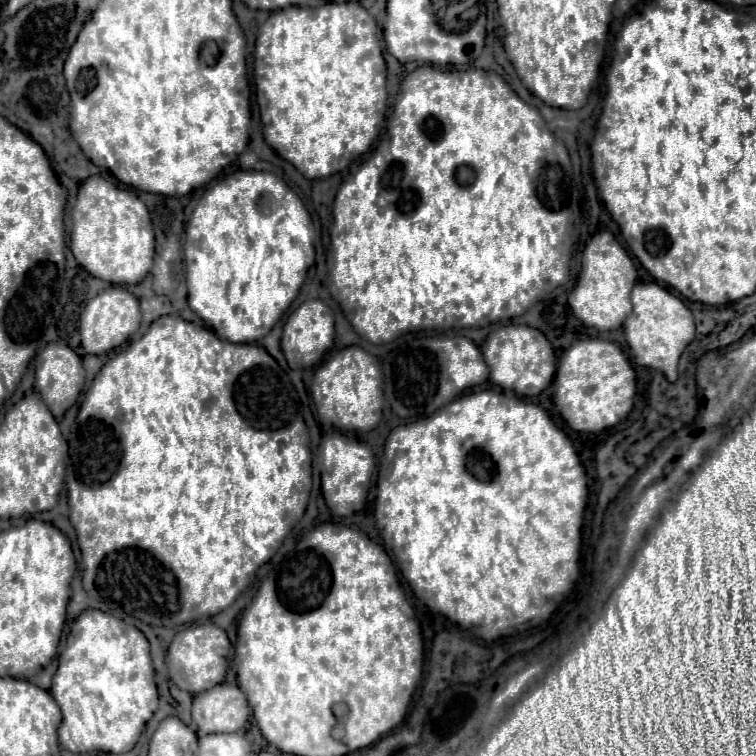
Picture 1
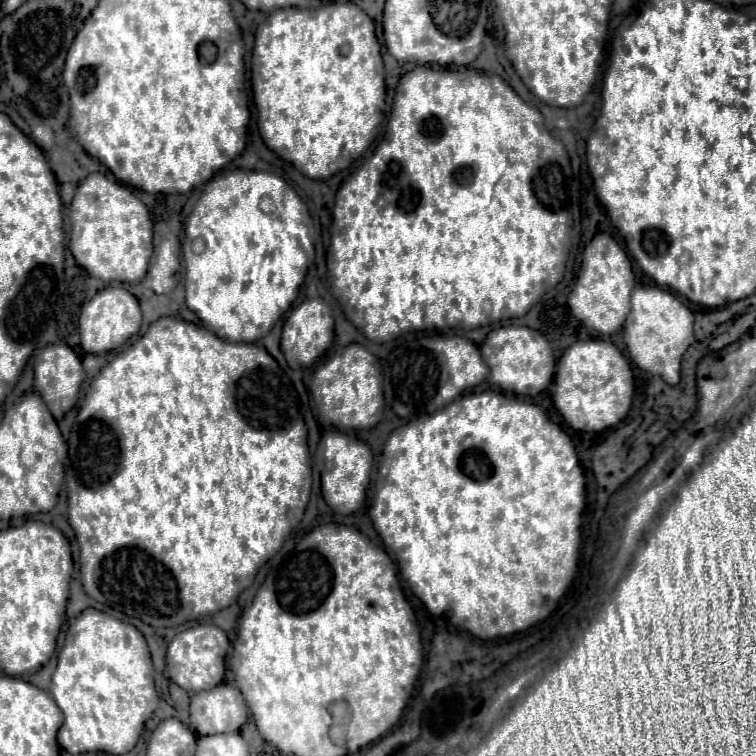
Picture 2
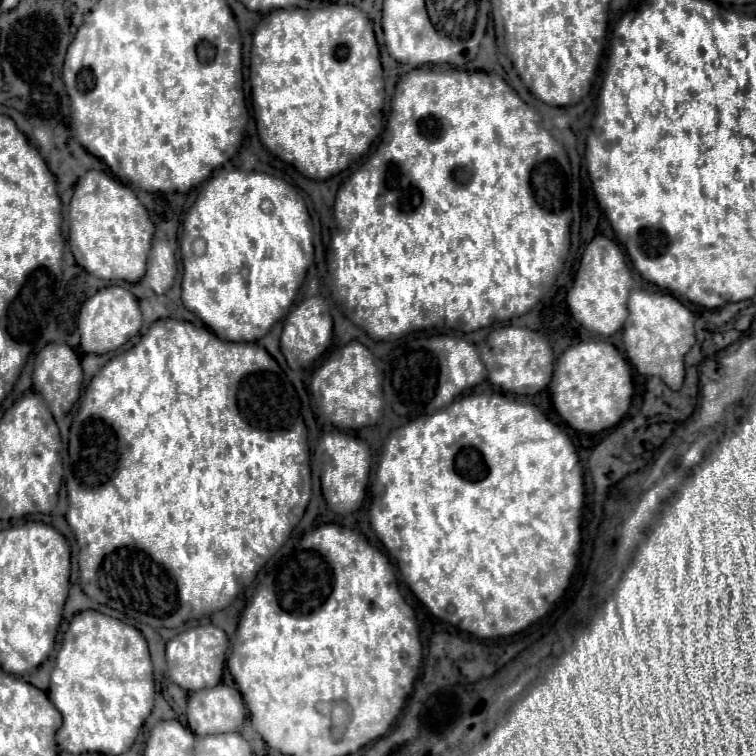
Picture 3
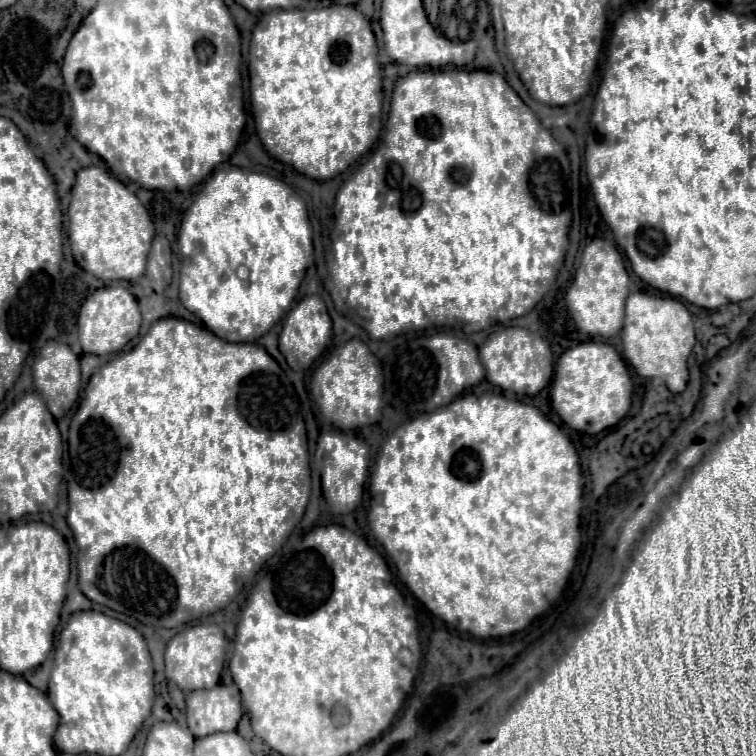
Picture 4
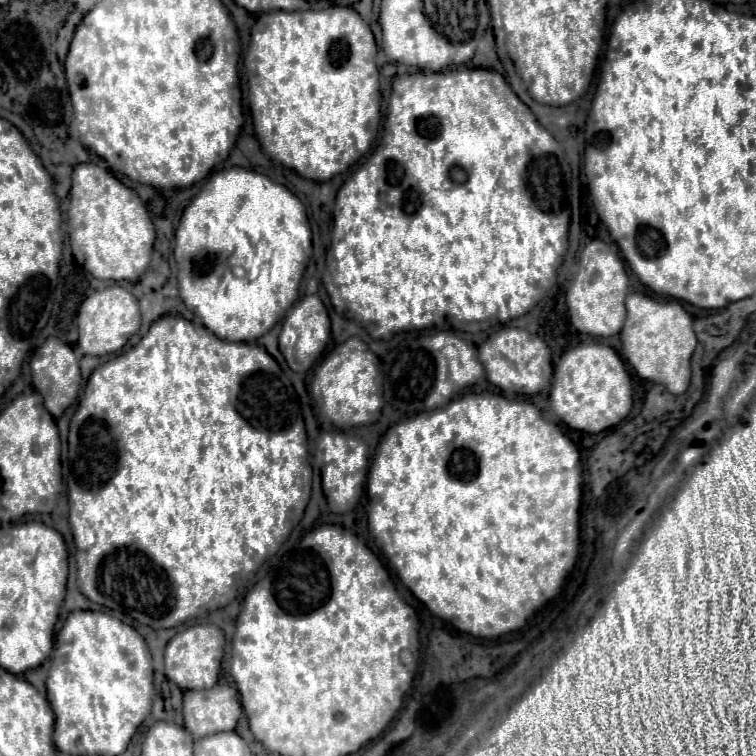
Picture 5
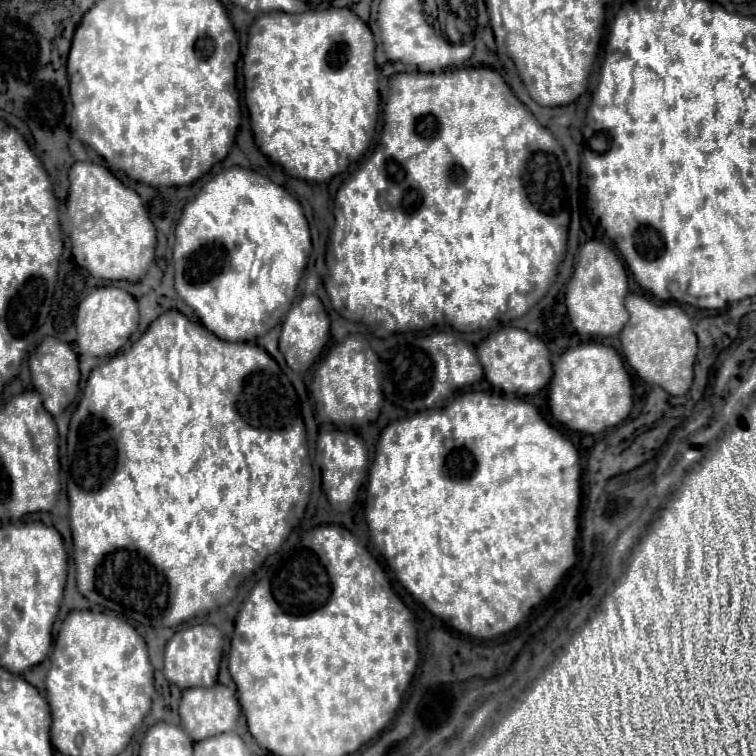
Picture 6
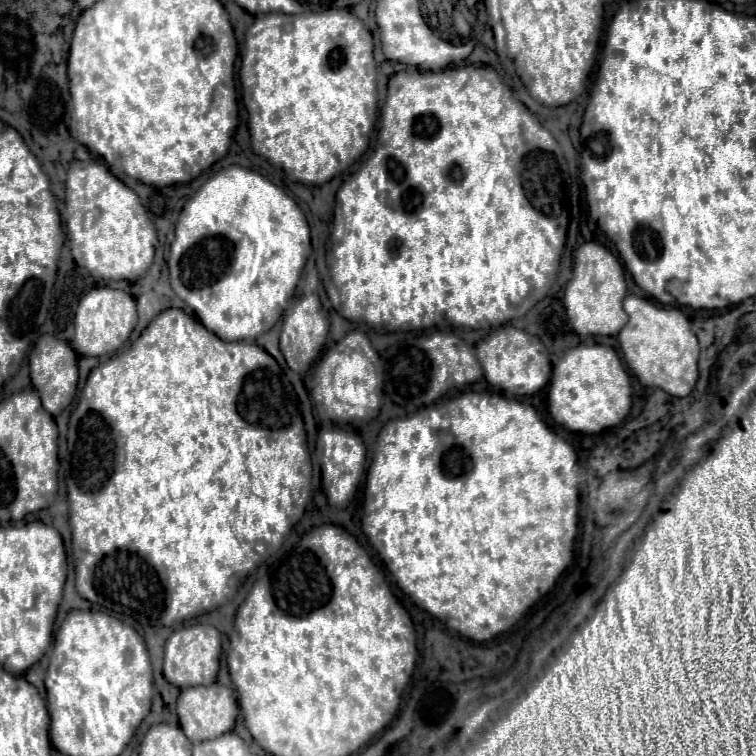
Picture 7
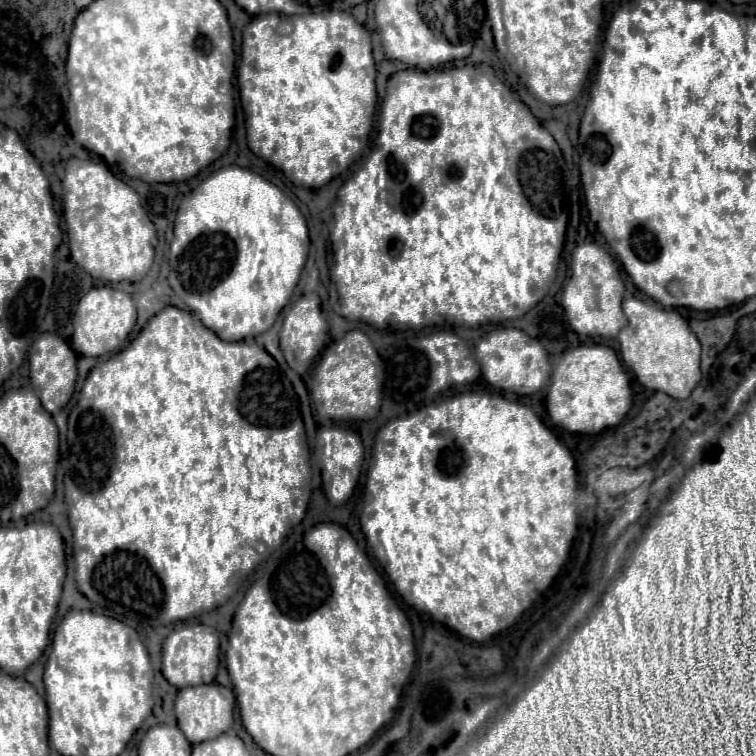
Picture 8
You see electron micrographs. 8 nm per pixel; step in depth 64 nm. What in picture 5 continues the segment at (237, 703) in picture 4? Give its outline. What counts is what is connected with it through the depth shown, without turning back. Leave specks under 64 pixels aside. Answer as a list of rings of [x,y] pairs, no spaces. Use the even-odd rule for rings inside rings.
[[[228,684],[184,692],[184,728],[198,740],[236,728],[242,714],[238,692]]]

